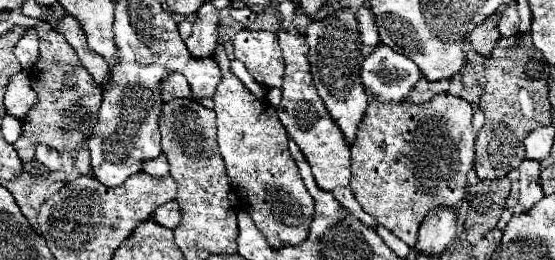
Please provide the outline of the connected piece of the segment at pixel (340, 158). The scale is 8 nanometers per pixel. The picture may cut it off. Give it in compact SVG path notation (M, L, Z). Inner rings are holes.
M283 22L277 38L279 38L279 46L283 50L283 58L285 58L285 76L283 76L283 86L281 86L283 98L277 106L277 116L279 116L281 124L285 126L289 138L299 146L305 160L309 162L311 172L315 176L315 184L321 190L333 192L343 208L353 212L353 216L359 218L361 222L369 224L369 228L375 228L377 220L373 220L369 214L365 214L361 210L361 206L357 204L357 200L351 192L351 186L349 186L349 180L351 180L349 144L343 140L339 126L335 122L331 122L327 108L323 108L323 100L315 92L309 64L307 64L307 44L305 44L303 36L293 28L291 22Z

